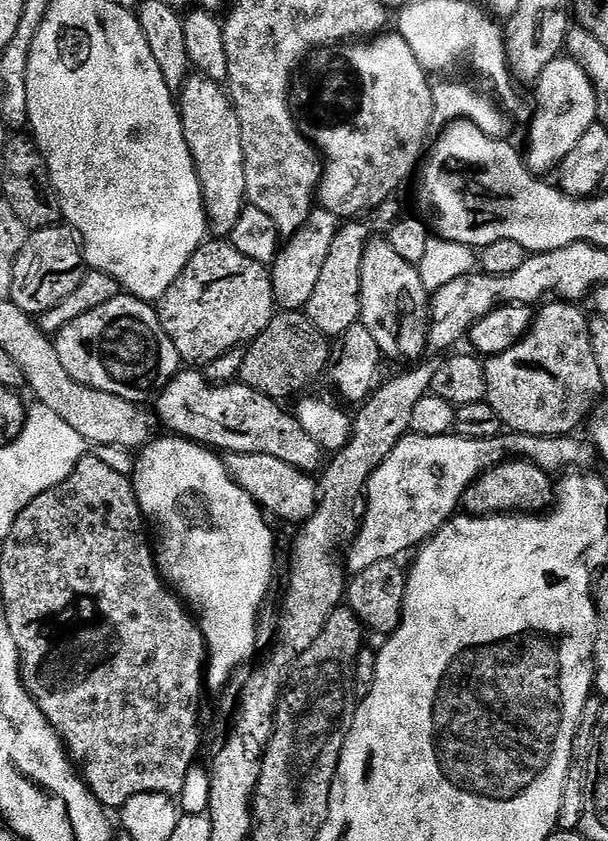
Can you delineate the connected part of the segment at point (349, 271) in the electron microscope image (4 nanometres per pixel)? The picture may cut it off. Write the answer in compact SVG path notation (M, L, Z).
M352 218L341 223L338 234L334 234L334 243L330 245L330 255L322 265L322 275L310 298L306 315L323 336L338 338L351 329L360 320L360 295L362 294L363 255L374 233L364 225L360 218Z

